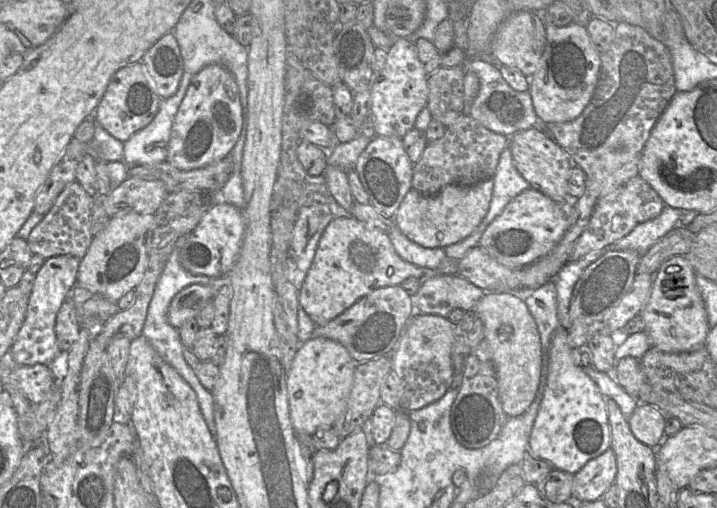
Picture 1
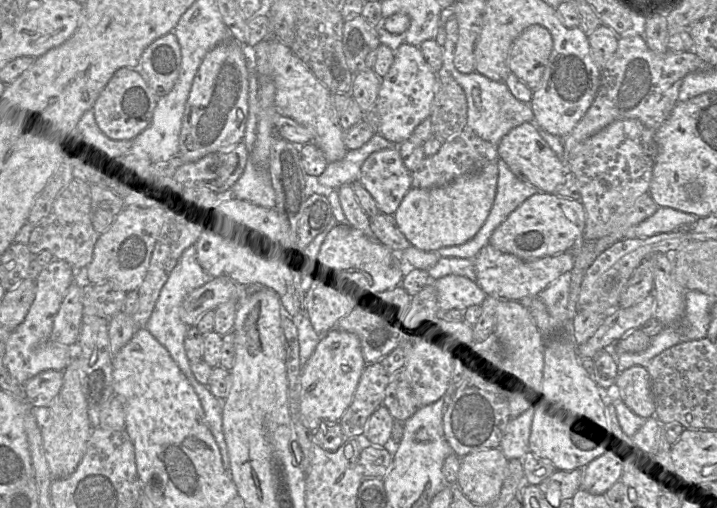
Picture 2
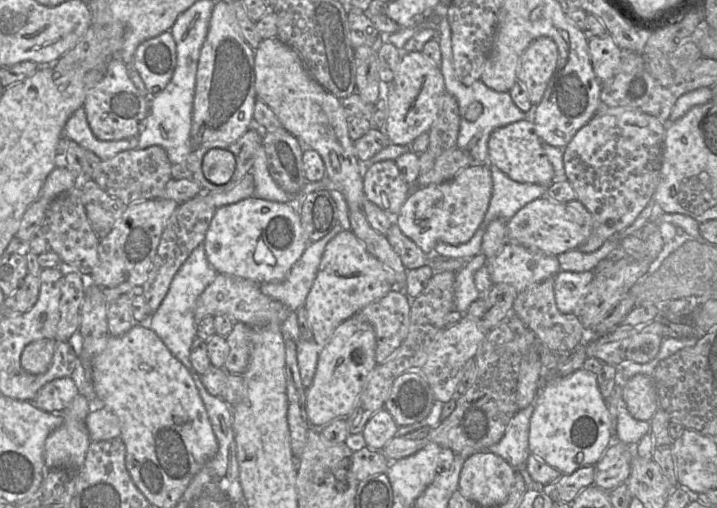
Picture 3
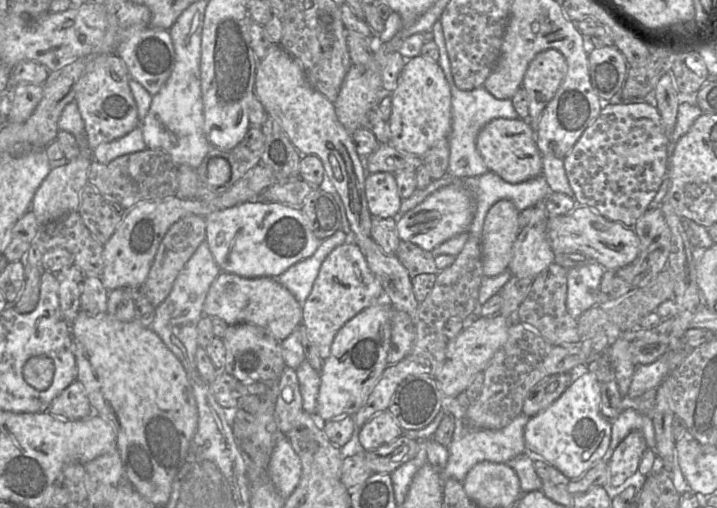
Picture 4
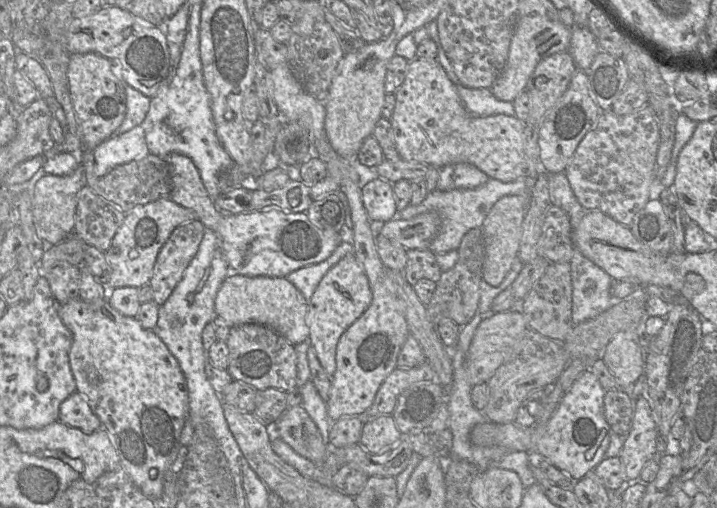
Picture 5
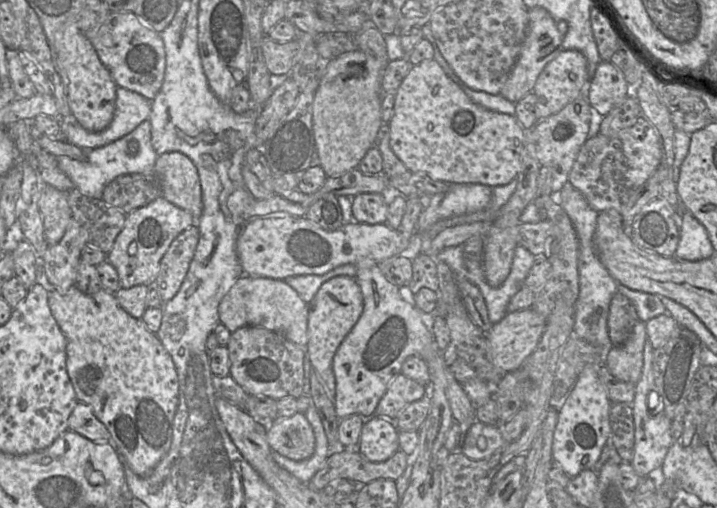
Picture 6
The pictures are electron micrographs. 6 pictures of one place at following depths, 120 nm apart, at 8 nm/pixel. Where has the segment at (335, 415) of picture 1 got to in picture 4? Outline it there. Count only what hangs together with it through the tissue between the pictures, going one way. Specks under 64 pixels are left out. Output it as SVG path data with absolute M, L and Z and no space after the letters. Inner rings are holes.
M386 300L376 301L350 319L336 334L330 356L323 360L320 372L315 415L320 422L354 416L365 405L388 366L392 309Z

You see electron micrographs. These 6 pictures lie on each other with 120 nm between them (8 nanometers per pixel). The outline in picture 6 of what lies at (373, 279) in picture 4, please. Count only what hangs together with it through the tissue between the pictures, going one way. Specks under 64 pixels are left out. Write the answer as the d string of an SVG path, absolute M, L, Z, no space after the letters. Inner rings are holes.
M335 276L325 281L308 303L307 354L313 369L318 373L329 399L335 406L336 381L333 357L363 311L363 296L356 278Z

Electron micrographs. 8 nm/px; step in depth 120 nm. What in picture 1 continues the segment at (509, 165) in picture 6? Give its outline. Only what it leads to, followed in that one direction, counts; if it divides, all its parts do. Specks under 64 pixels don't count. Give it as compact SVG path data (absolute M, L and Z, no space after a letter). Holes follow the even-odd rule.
M407 38L397 39L387 53L384 68L373 73L370 85L370 107L374 119L374 129L377 136L403 138L415 126L415 121L421 110L428 104L428 74L418 58L415 44ZM531 127L513 134L509 139L509 148L517 170L531 187L556 202L569 200L568 181L574 163L560 145L552 141L540 127Z

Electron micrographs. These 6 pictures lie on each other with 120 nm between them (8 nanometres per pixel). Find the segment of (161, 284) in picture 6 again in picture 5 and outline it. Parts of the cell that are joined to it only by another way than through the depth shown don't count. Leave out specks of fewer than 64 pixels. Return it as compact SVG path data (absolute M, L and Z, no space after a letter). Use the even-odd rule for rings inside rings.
M195 219L178 226L161 248L153 275L149 282L153 301L162 305L182 279L191 260L196 255L206 227Z

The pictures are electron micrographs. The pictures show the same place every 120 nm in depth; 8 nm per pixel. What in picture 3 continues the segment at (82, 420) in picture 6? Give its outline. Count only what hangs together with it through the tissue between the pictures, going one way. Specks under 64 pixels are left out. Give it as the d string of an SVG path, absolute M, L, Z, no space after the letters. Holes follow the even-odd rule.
M63 377L46 383L31 401L48 413L62 413L79 394L75 379Z

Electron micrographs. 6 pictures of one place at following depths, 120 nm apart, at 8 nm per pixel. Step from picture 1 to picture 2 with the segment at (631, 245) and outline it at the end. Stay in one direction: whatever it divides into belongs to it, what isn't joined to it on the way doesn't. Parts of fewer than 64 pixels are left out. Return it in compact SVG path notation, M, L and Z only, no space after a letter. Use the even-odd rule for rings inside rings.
M659 207L649 218L630 228L626 239L648 238L662 233L670 233L680 225L692 225L698 218L690 213L669 207Z

